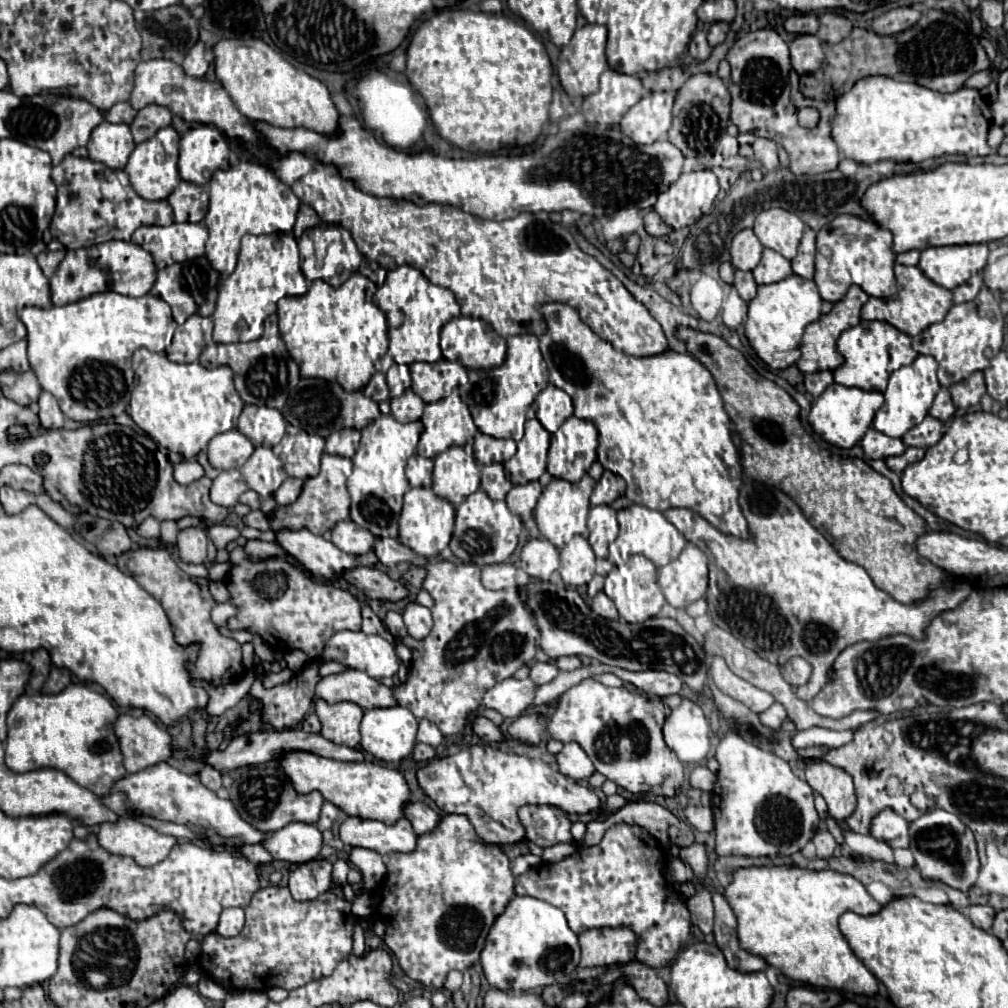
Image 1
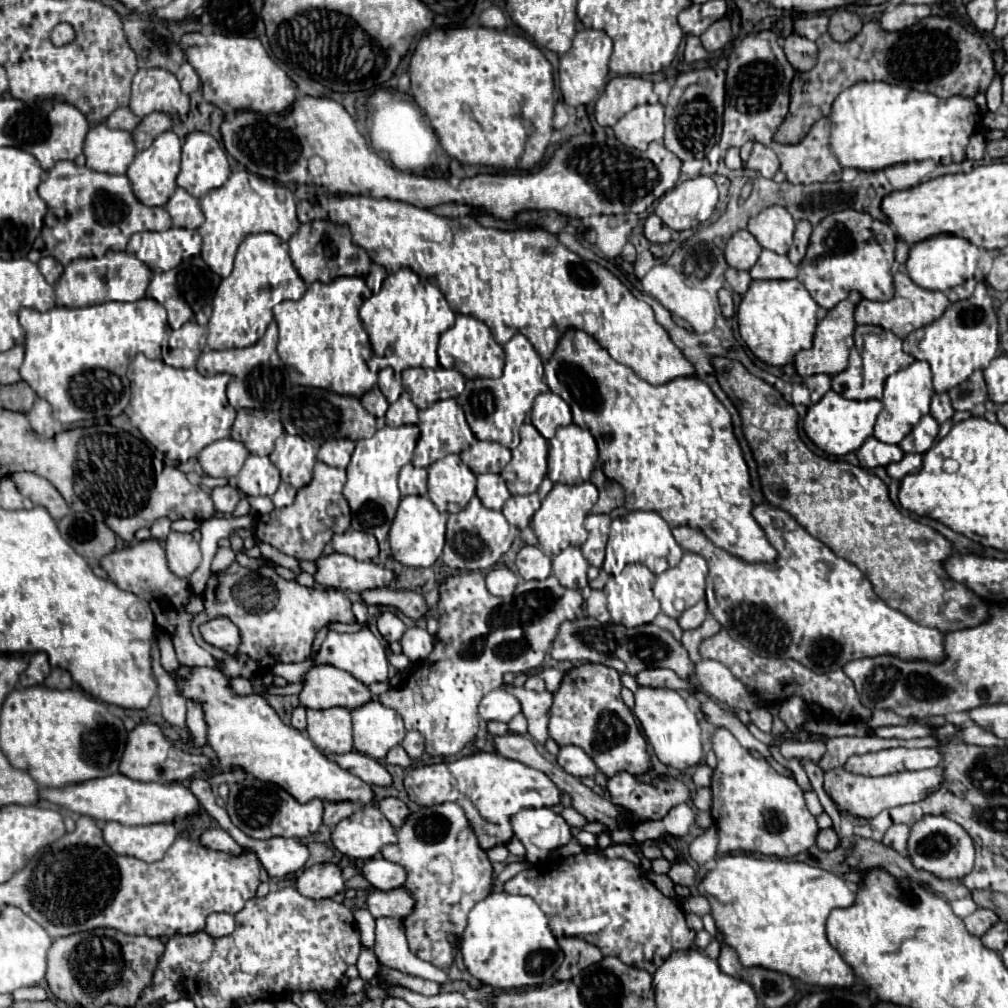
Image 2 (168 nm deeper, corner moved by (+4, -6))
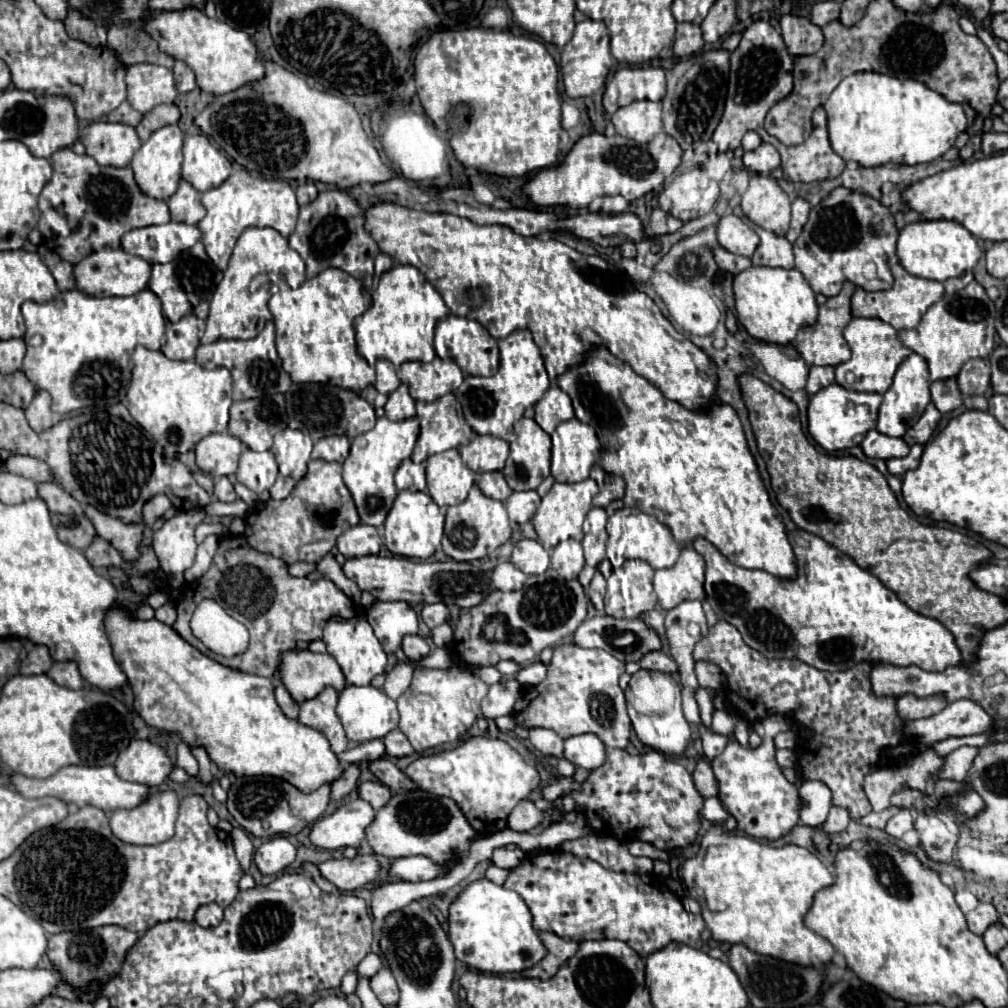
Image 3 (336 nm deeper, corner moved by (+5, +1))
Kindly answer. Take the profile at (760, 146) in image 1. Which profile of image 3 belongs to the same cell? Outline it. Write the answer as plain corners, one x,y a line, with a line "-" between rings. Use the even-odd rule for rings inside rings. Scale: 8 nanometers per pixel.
761,144
759,148
743,154
743,164
749,170
755,170
757,174
769,174
779,166
779,152
771,144

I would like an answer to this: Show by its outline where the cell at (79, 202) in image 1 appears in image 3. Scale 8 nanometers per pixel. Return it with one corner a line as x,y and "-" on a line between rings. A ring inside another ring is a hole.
63,148
61,152
55,152
51,156
51,166
53,166
53,176
45,184
39,196
39,210
41,210
39,232
43,234
45,246
71,264
77,264
83,256
91,254
97,248
105,248
105,246
119,248
121,236
133,228
143,228
145,224
167,224
171,220
167,202
145,196
137,188
129,166
127,168
99,166
91,156
87,154
79,156
71,148

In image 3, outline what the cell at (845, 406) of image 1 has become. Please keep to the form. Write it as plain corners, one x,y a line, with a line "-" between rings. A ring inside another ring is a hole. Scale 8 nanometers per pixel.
831,384
829,388
823,388
821,392
813,394
813,398
809,400
809,408
807,408
809,434
827,452
857,446
857,444
861,444
865,434
875,428
877,410
879,410
881,400
883,400
881,394
851,392
851,390
845,390
839,384

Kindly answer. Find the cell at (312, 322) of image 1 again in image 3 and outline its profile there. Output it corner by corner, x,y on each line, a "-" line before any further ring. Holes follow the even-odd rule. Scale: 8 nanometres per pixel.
327,268
325,272
317,274
315,278
305,280
299,288
281,286
281,292
277,292
269,300
269,310
273,314
275,330
277,330
277,352
283,360
283,368
289,372
293,382
321,382
331,384
339,388
347,388
353,392
361,392
369,384
375,382
375,368
367,364
367,360
357,352
355,344
355,330
353,320
361,312
365,312
371,306
371,292
361,284
361,280
349,276
347,272
341,272
337,268

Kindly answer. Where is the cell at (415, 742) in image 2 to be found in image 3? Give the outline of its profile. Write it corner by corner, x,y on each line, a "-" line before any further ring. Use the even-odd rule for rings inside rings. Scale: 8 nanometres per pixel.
401,730
389,732
389,734
383,738
383,742
385,742
385,746
387,746
387,756
399,758
399,756
409,756
409,754
413,754
413,746
409,744
407,736
405,736

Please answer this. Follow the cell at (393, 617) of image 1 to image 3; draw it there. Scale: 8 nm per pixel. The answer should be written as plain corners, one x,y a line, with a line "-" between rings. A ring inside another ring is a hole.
385,602
387,608
381,612
369,612
367,620
381,640
385,652
395,652
401,646
405,634
417,634
417,614
407,602

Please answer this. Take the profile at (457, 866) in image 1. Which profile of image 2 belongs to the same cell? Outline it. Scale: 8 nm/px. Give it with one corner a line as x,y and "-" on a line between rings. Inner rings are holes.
440,803
440,805
430,805
430,807
420,807
418,811
412,811
406,821
396,827
396,843
382,847
382,857
406,867
408,879
406,879
406,889
412,891
416,899
416,909
412,915
404,919
406,925
406,937
410,951
414,951
416,957
440,967
442,971
448,971
452,957
454,957
454,941
450,937
462,935
466,929
466,917
468,911
482,901
490,891
492,891
492,863
486,855
484,849
480,849
478,839
462,811
456,803

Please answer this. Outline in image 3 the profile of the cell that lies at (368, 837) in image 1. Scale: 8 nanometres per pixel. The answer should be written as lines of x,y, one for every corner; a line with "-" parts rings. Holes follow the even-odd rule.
361,798
347,800
343,806
339,806
331,816
319,818
311,828
311,842
325,850
337,850
337,848
361,848
361,842
365,840
365,828
375,820
375,810
371,804
365,804

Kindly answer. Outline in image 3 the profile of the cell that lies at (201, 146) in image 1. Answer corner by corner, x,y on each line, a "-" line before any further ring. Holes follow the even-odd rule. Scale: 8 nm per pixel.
205,134
189,136
183,142
183,180
197,192
219,186
231,174
231,162
221,154

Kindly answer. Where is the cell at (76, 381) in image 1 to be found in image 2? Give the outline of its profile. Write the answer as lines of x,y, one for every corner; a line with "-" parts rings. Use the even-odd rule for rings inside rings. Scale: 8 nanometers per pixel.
146,295
144,299
134,303
110,301
80,309
54,307
48,313
22,309
20,325
26,329
26,357
20,367
20,377
36,391
38,397
46,399
52,405
54,419
58,419
60,423
76,423
82,419
120,415
128,405
130,381
126,377
126,369
134,355
144,353
148,359
158,359
163,351
168,351
168,341
172,332
178,330
170,327
168,311
156,299

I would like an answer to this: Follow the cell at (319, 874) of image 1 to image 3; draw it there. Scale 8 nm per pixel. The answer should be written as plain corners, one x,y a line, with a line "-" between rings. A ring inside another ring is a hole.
361,854
361,856
355,856
353,860
331,858
327,862
321,862
319,872
325,880
335,884
339,890
353,892
353,890
365,886
367,882
375,880
375,876
379,872
379,864
377,864
375,856

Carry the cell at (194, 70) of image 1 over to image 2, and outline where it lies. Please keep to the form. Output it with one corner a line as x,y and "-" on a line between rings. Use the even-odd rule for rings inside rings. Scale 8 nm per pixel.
186,61
180,65
180,69
178,69
178,73
176,73
176,79
180,81
182,91
184,91
186,95
194,93
194,91
200,87
200,79
198,79
196,71
194,71
194,69
192,69
192,65
190,65
190,63
186,63

